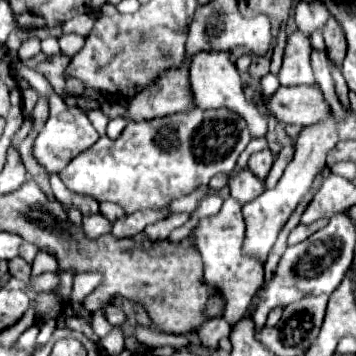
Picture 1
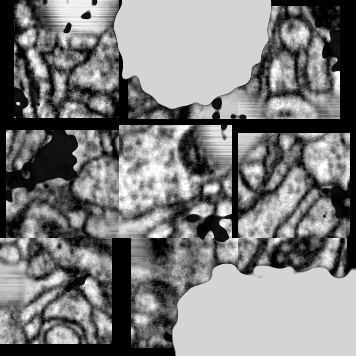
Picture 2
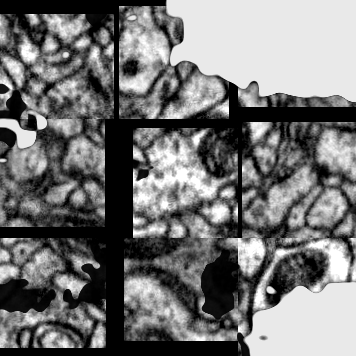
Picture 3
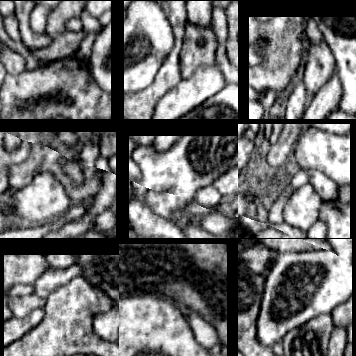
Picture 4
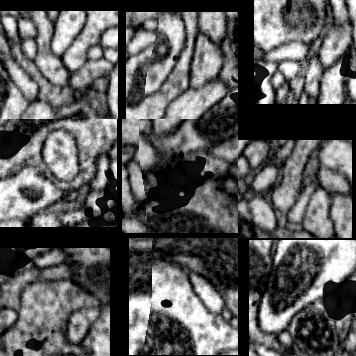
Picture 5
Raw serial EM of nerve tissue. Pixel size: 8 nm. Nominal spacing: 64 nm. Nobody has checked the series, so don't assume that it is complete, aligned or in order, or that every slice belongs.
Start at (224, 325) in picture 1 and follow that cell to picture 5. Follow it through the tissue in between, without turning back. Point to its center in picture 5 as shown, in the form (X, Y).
(214, 301)

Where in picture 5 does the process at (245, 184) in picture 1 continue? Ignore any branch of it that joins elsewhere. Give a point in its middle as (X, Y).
(232, 150)

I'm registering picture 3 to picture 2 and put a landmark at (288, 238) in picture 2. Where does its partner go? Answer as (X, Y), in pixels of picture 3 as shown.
(297, 254)

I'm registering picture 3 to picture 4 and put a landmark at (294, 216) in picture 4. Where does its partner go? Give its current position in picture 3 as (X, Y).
(318, 219)

